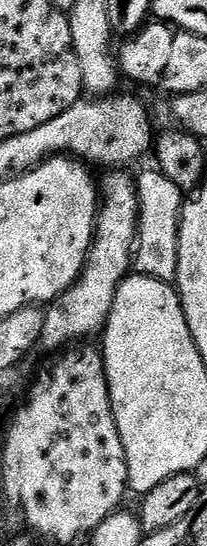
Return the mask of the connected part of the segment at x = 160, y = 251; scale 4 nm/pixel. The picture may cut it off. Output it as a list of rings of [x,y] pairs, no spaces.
[[[159,170],[144,172],[135,177],[138,196],[138,226],[136,227],[136,247],[134,268],[141,276],[155,280],[175,281],[178,270],[178,226],[180,212],[184,208],[185,193],[166,174]]]

